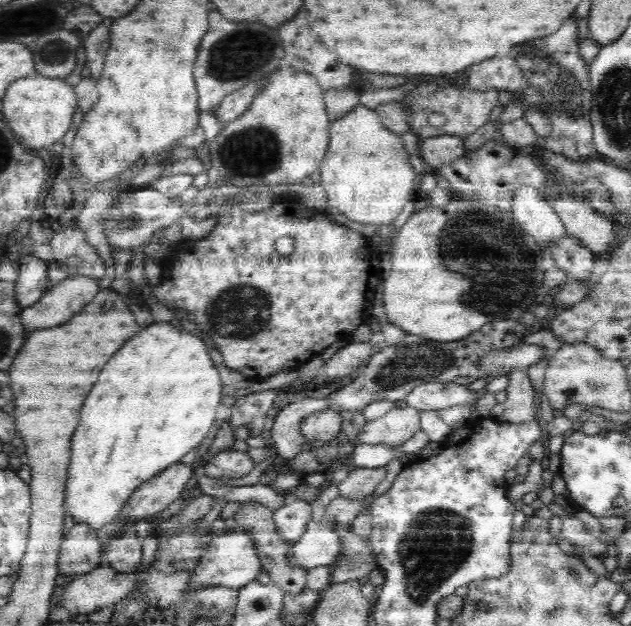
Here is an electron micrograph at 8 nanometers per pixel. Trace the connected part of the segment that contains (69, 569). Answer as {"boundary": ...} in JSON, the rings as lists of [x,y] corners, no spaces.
{"boundary":[[[75,523],[67,532],[59,555],[59,574],[64,576],[80,577],[86,573],[92,572],[101,566],[100,559],[102,555],[103,545],[98,541],[96,529],[88,524]]]}

